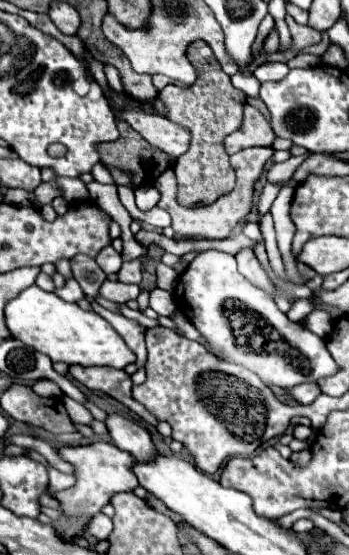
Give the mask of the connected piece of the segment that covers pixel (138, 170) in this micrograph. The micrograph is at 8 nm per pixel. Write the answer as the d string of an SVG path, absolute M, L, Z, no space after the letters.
M118 121L120 139L114 143L100 145L100 163L112 165L132 173L136 187L150 187L158 179L158 175L174 165L174 157L166 157L160 151L146 145L146 141L124 121Z

